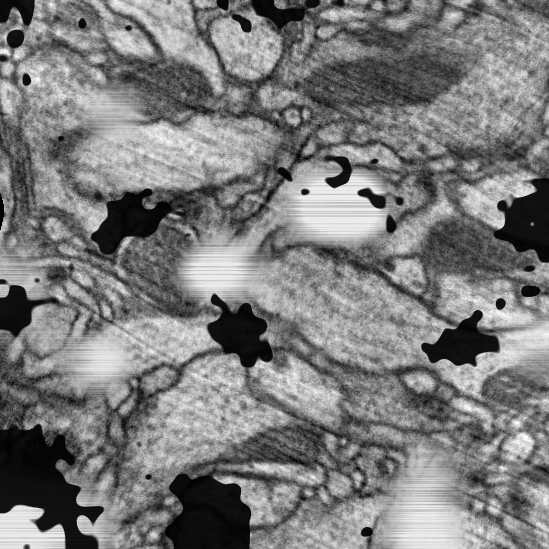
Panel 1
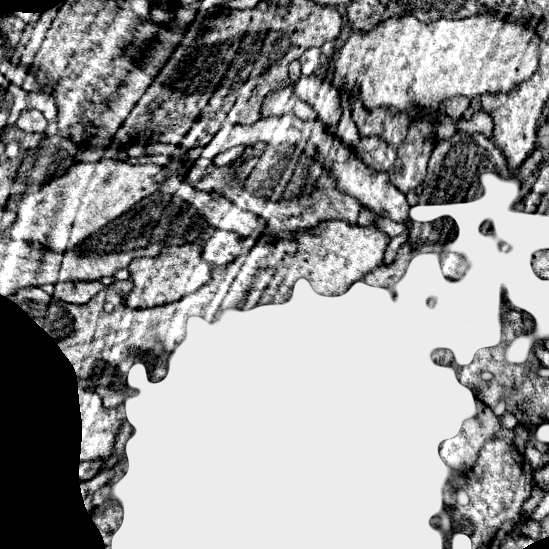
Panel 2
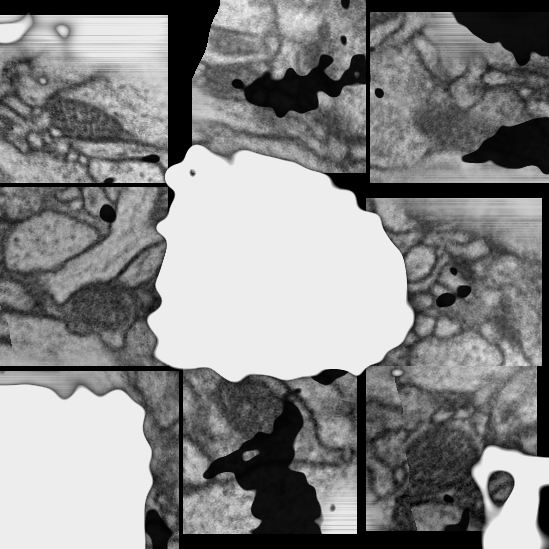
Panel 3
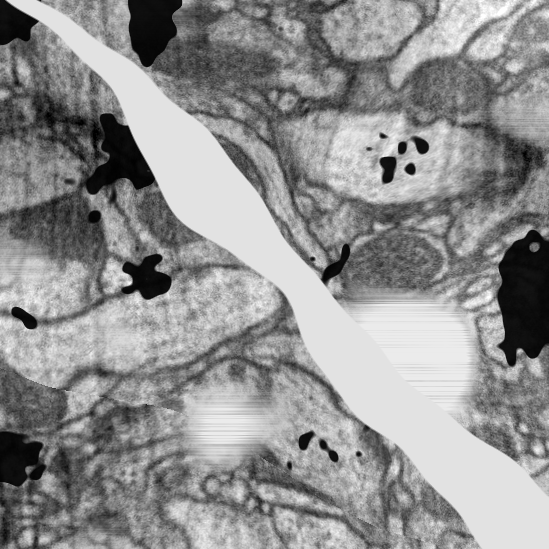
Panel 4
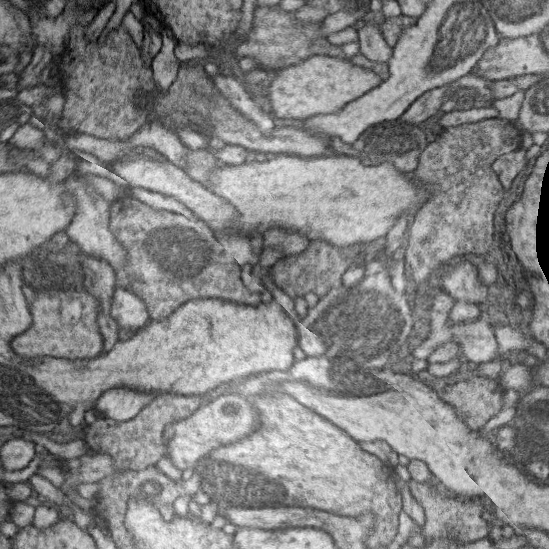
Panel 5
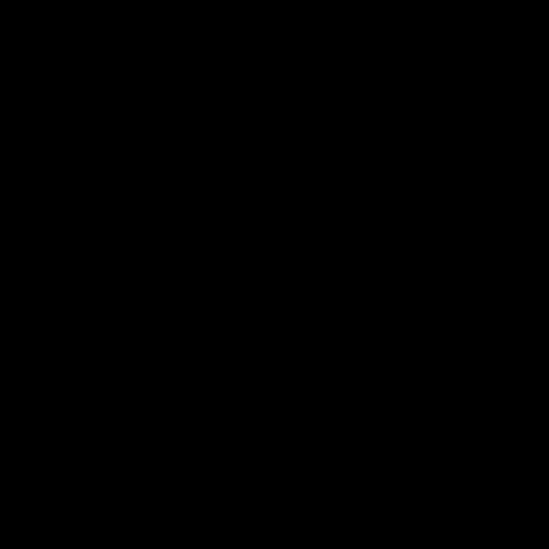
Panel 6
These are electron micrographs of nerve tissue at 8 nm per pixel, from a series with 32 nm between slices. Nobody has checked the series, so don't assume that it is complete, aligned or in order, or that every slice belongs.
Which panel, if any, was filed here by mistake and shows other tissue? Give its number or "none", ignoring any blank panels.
none

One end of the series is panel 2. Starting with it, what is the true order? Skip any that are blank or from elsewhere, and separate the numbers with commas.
2, 1, 4, 3, 5

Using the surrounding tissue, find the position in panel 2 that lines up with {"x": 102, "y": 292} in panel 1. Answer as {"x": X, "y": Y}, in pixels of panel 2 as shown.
{"x": 527, "y": 203}

